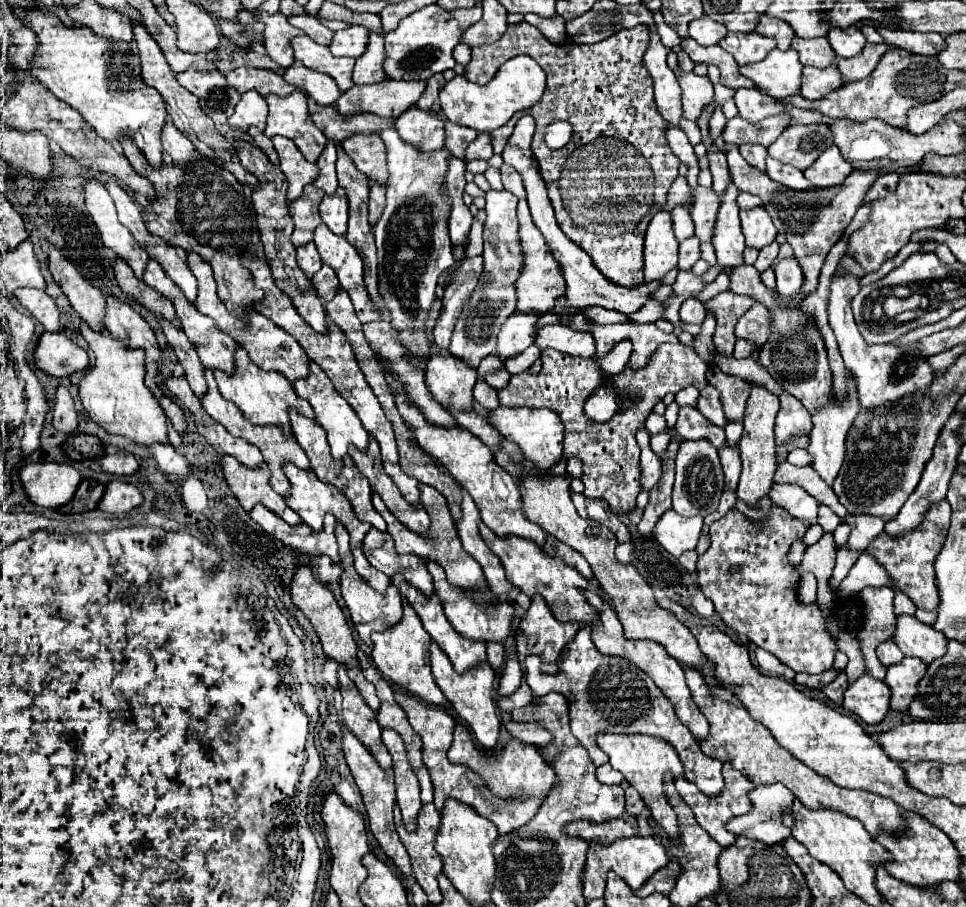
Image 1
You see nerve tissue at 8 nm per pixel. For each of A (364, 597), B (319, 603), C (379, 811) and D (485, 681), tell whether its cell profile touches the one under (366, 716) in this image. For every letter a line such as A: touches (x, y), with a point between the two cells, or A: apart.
A: apart
B: touches (357, 688)
C: touches (367, 748)
D: apart

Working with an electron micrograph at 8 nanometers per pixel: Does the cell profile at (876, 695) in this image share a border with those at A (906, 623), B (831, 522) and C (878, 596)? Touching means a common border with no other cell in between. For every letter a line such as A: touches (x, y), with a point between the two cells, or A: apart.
A: apart
B: apart
C: touches (874, 677)

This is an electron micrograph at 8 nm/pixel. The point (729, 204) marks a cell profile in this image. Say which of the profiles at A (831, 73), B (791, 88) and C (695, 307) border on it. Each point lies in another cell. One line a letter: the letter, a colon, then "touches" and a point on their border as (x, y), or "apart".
A: apart
B: apart
C: apart

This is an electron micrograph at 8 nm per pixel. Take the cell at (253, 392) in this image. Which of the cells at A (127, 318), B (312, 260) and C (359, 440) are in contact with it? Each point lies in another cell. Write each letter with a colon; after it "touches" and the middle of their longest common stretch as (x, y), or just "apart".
A: apart
B: apart
C: touches (303, 398)

